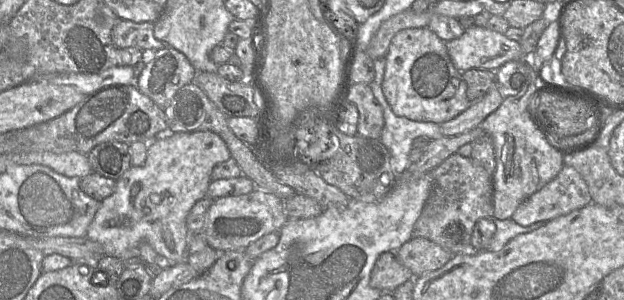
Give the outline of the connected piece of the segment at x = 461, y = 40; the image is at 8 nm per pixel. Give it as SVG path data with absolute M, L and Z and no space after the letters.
M476 25L464 30L459 38L446 42L448 54L460 72L469 69L496 71L506 62L524 57L520 43L504 34Z

